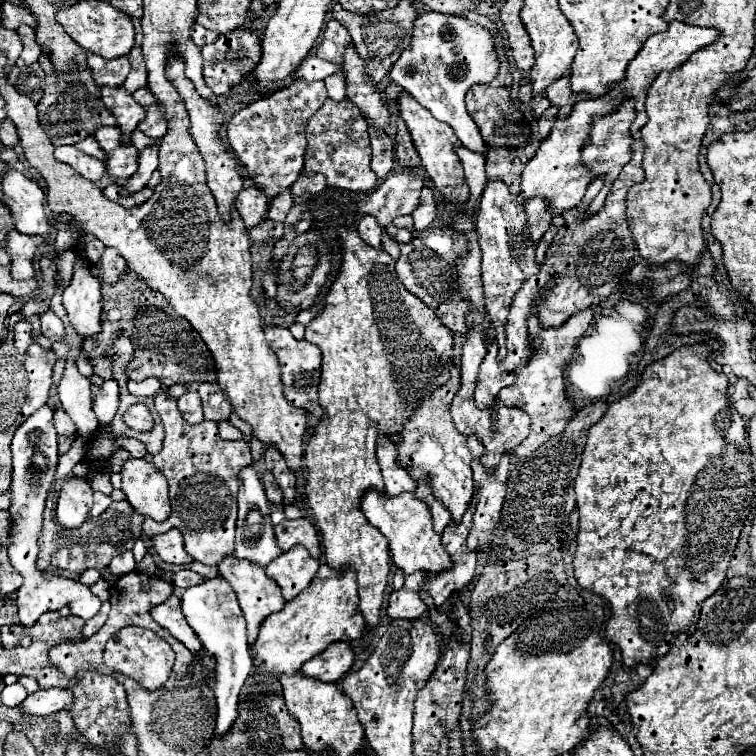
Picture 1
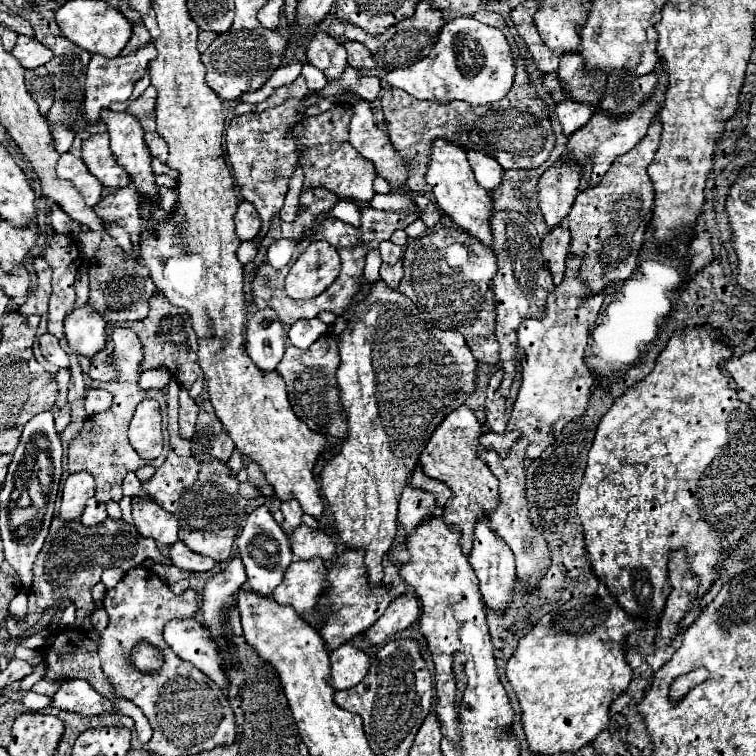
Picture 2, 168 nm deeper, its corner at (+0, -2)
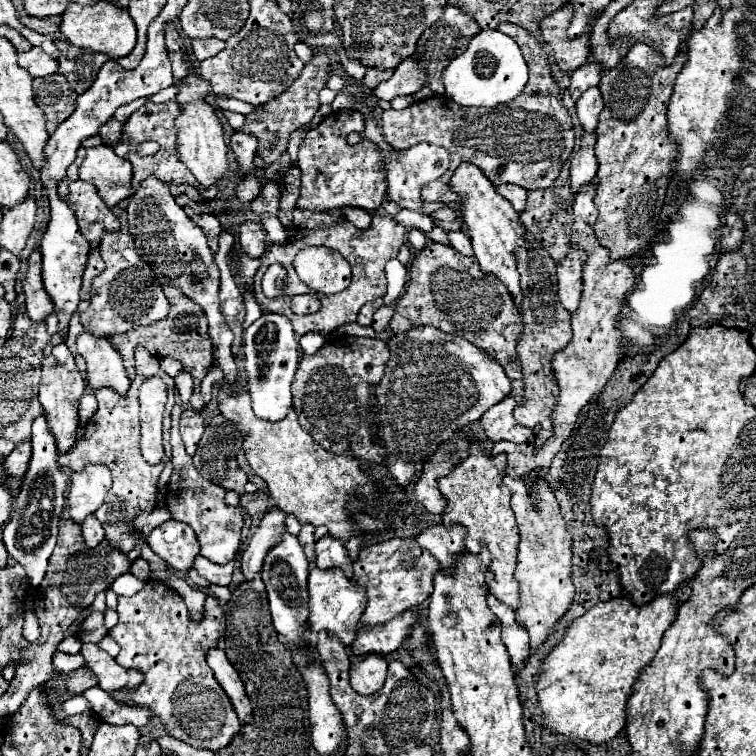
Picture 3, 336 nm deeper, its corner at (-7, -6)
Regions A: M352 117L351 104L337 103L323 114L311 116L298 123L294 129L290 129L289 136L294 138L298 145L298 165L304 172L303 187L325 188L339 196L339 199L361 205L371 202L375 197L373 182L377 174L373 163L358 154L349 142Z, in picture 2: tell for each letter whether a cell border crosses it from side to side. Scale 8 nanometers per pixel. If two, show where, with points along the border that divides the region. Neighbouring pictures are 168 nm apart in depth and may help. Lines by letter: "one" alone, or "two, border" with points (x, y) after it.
A: one

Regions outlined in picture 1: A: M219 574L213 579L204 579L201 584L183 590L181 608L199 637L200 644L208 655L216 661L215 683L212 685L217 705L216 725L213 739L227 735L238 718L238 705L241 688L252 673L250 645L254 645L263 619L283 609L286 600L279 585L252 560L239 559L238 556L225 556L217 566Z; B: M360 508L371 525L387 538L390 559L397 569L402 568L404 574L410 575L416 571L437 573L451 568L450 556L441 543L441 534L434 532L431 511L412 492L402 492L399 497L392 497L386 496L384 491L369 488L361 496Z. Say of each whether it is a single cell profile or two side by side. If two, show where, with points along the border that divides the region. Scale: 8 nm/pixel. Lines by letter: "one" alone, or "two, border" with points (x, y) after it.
A: two, border (218, 576), (221, 576), (234, 591), (238, 606), (244, 617), (245, 633), (250, 644)
B: one

